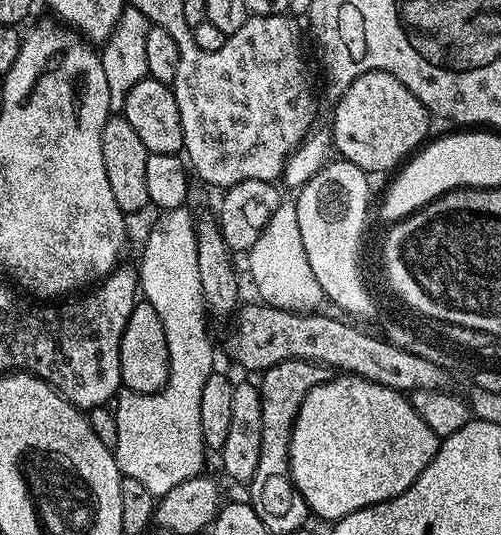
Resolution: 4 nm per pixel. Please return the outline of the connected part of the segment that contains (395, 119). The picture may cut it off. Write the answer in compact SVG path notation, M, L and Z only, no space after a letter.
M372 71L356 78L342 96L337 98L334 109L334 127L332 126L333 148L338 149L337 156L343 161L351 161L368 175L382 173L385 169L397 170L427 140L431 114L400 79L384 71Z

